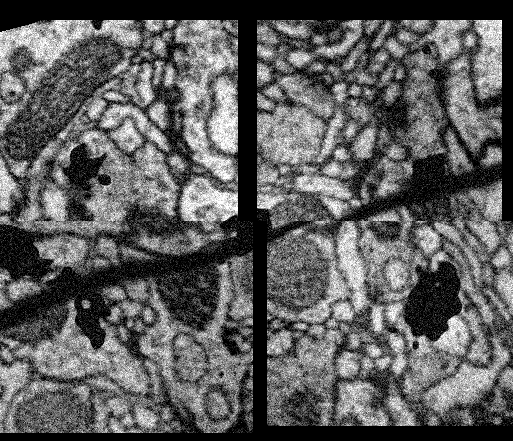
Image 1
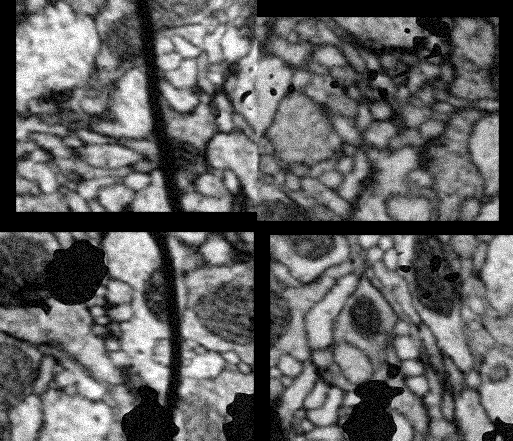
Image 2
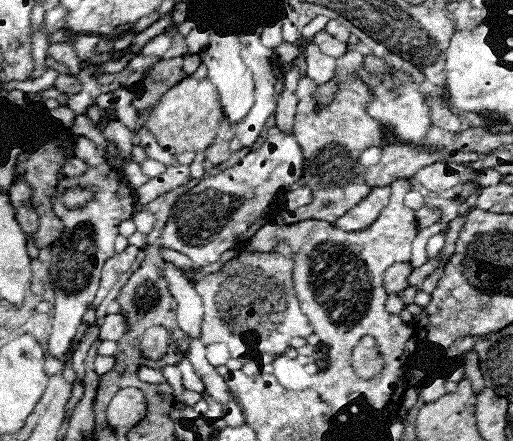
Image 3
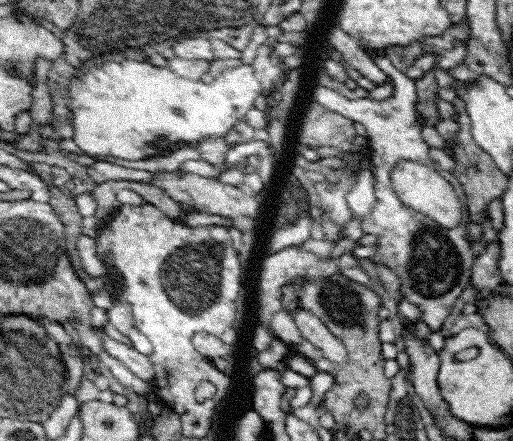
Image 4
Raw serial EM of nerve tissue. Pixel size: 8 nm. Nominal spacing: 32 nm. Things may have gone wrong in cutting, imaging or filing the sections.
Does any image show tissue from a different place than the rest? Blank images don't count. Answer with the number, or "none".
none

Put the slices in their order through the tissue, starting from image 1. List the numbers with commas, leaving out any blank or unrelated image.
1, 3, 2, 4

